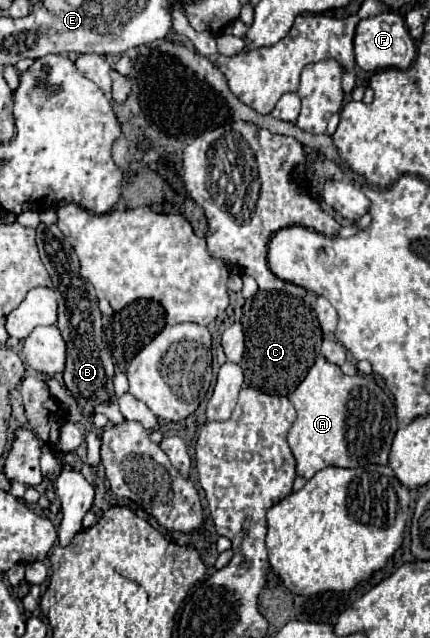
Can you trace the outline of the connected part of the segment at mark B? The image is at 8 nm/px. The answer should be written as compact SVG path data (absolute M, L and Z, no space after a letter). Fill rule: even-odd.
M40 223L36 231L38 231L36 243L38 243L42 263L46 265L52 277L54 289L58 293L58 323L56 325L68 347L66 371L64 371L66 389L72 393L72 397L78 401L78 405L86 413L104 413L114 425L124 423L124 417L118 411L118 399L112 387L114 363L112 363L112 353L108 345L104 345L104 339L102 339L100 309L98 309L98 297L94 293L94 287L90 287L86 279L82 279L78 257L74 249L68 247L64 233L56 225Z

